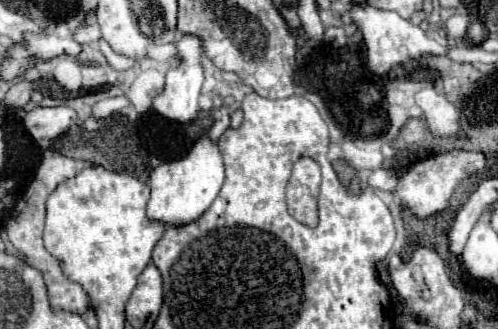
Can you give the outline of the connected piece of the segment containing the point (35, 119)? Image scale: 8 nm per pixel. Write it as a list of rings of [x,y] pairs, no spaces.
[[[34,107],[24,115],[24,125],[36,141],[52,141],[78,123],[78,113],[70,107]]]

